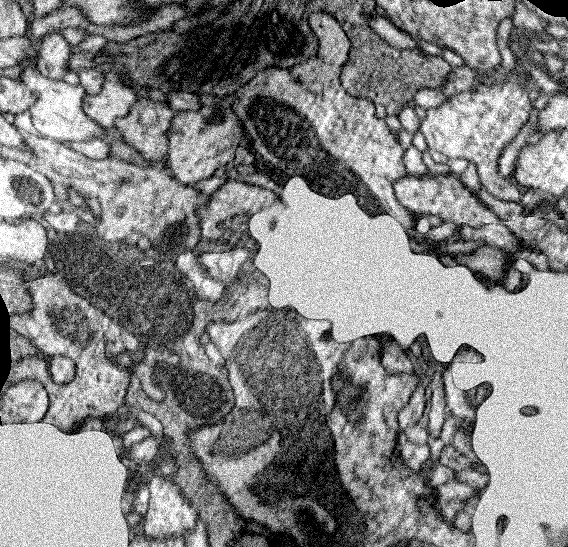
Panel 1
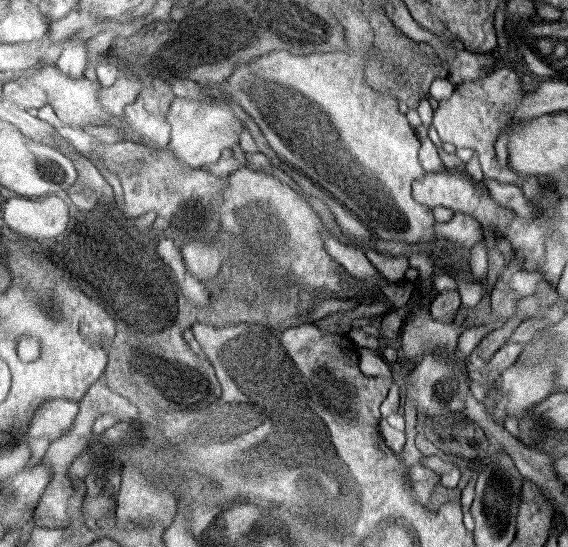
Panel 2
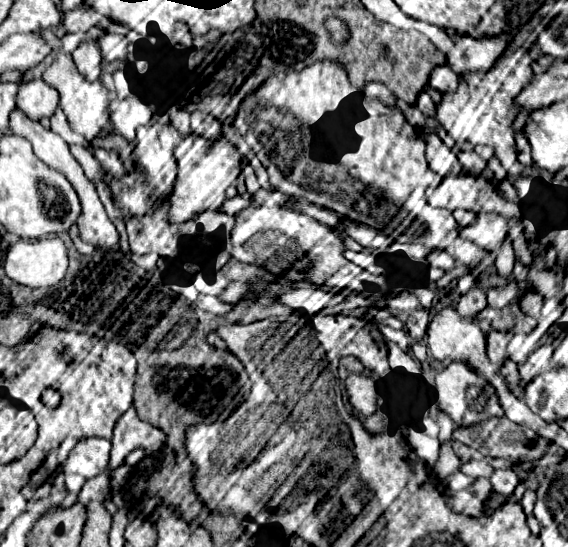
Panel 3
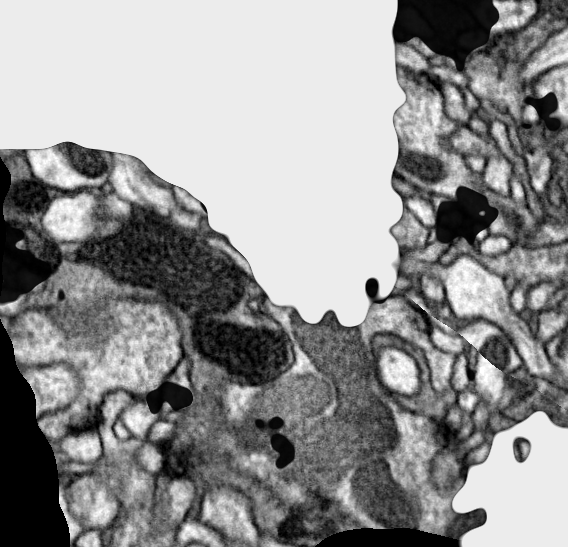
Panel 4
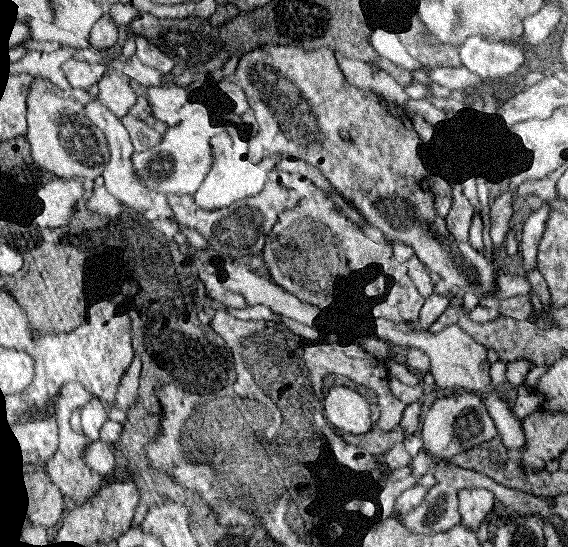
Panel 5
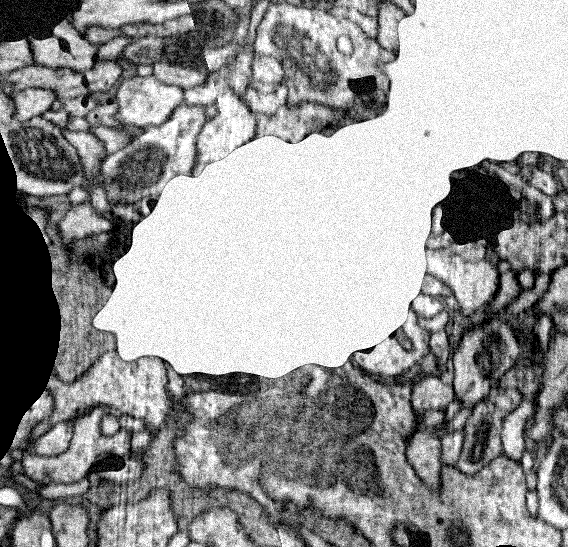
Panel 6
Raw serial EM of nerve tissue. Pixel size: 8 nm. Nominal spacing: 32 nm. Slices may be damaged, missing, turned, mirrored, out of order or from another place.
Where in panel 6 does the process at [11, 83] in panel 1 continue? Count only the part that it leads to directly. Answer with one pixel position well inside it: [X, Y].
[31, 102]

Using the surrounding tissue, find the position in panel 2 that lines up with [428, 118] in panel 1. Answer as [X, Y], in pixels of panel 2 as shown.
[440, 109]

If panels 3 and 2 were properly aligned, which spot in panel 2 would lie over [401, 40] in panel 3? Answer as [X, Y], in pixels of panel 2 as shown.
[412, 52]

